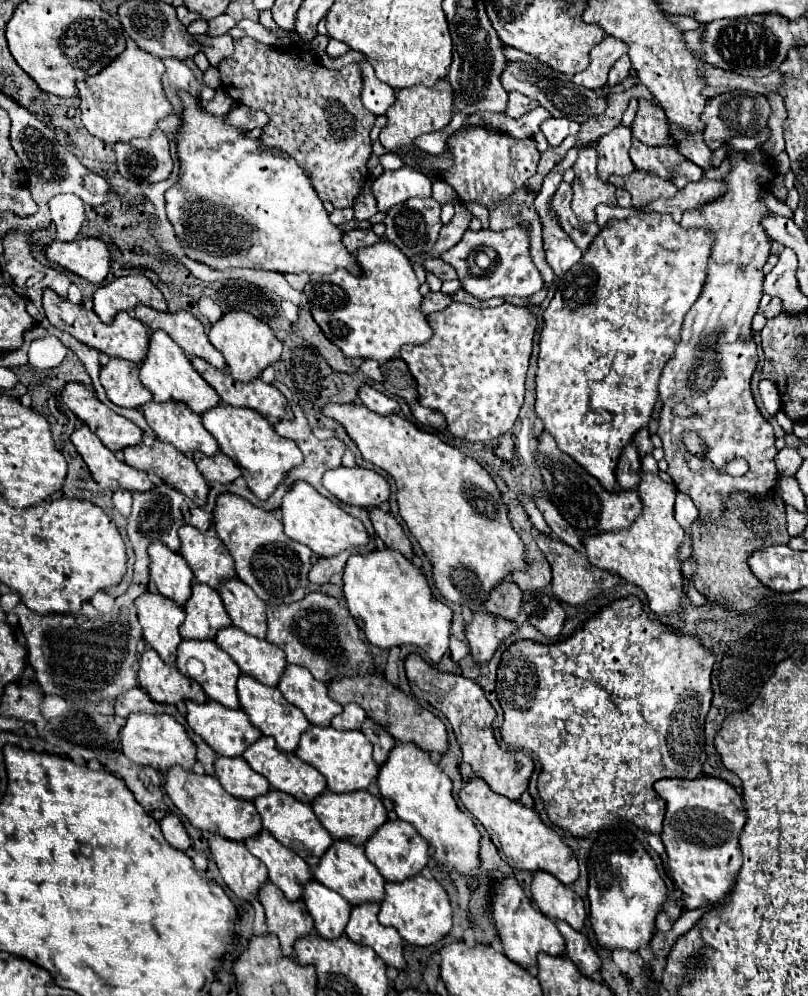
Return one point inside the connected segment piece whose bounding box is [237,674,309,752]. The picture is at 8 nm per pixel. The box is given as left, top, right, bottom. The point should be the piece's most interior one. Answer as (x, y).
(268, 710)

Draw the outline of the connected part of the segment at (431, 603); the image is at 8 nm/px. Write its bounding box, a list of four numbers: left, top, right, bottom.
[343,548,451,662]

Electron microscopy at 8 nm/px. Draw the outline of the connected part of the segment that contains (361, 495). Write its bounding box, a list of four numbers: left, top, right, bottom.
[323,466,389,508]

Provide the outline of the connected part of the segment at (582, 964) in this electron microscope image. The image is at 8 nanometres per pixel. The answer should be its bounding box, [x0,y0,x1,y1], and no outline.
[555,920,601,976]

